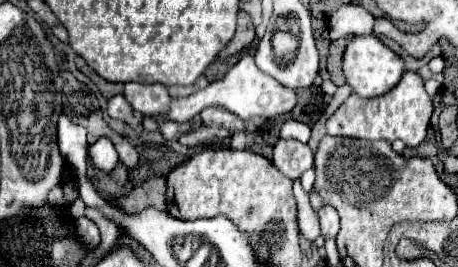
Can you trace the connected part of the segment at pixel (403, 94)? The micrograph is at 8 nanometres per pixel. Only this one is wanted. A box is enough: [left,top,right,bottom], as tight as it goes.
[327,71,433,147]

